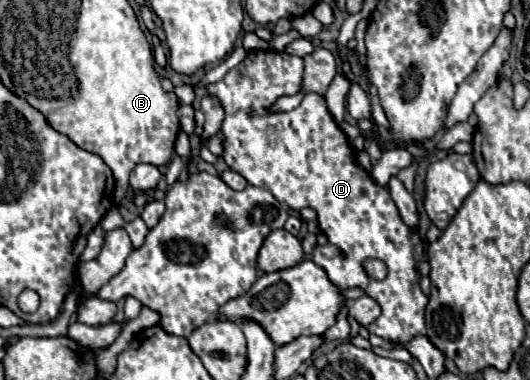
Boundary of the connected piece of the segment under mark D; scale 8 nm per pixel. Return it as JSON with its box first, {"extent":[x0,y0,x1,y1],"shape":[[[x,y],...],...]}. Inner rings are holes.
{"extent":[206,50,428,342],"shape":[[[260,50],[260,52],[248,52],[248,56],[236,68],[232,68],[224,76],[224,80],[206,86],[206,94],[214,96],[226,112],[220,128],[222,144],[224,144],[222,158],[228,164],[228,168],[242,174],[248,184],[270,190],[274,198],[286,204],[288,208],[292,210],[302,210],[306,206],[314,208],[318,212],[318,226],[328,236],[328,244],[316,246],[312,254],[314,264],[324,268],[332,284],[338,286],[340,290],[358,286],[366,292],[366,296],[370,296],[380,304],[382,316],[378,316],[378,320],[374,320],[368,326],[370,334],[394,342],[408,342],[412,336],[426,332],[424,308],[428,304],[428,298],[420,290],[420,274],[418,274],[418,262],[424,254],[422,240],[416,232],[412,232],[402,222],[398,208],[390,198],[388,188],[378,186],[368,174],[364,174],[364,170],[358,168],[354,158],[350,156],[340,158],[340,132],[334,130],[334,120],[328,112],[323,96],[314,93],[306,94],[302,104],[292,112],[270,110],[280,96],[296,94],[300,90],[302,72],[304,72],[302,58],[290,56],[286,52]],[[374,258],[382,260],[388,268],[384,280],[374,280],[364,270],[364,262]]]}

